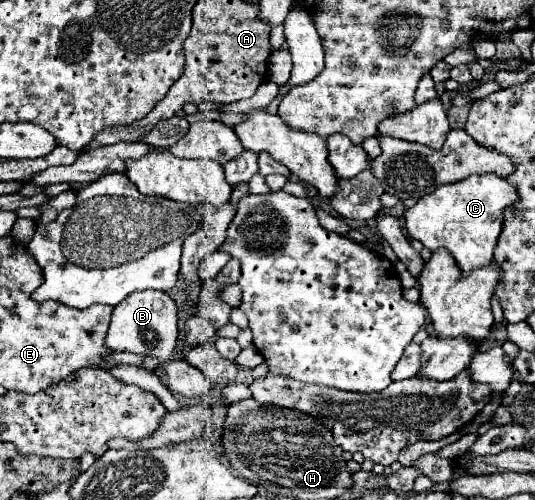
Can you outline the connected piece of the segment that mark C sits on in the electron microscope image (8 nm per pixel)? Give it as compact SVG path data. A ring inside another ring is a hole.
M494 173L472 175L460 183L436 187L434 193L424 195L414 207L406 209L406 229L408 235L430 249L430 253L448 249L462 275L470 275L476 267L492 265L492 251L496 249L502 231L502 209L512 205L516 199L516 189L506 183L506 179Z

